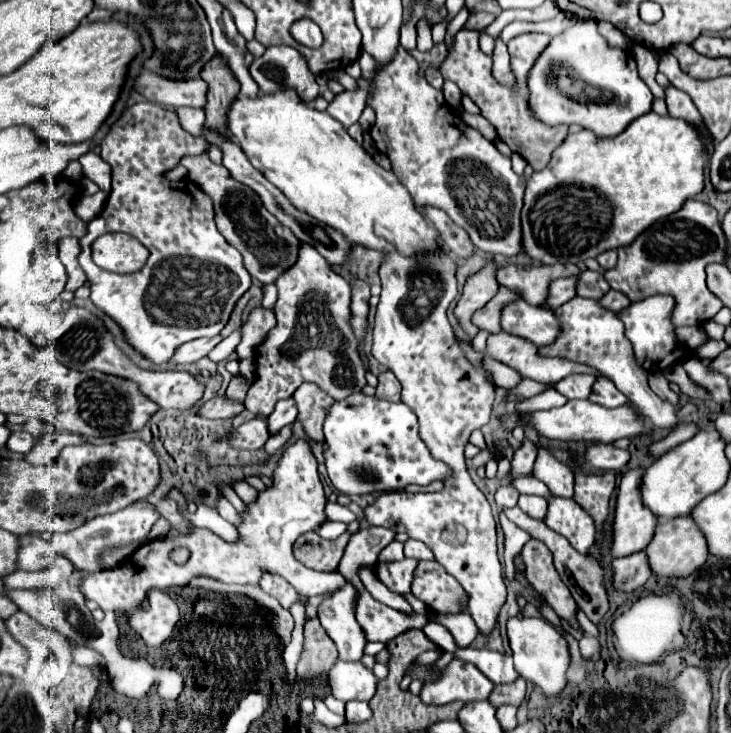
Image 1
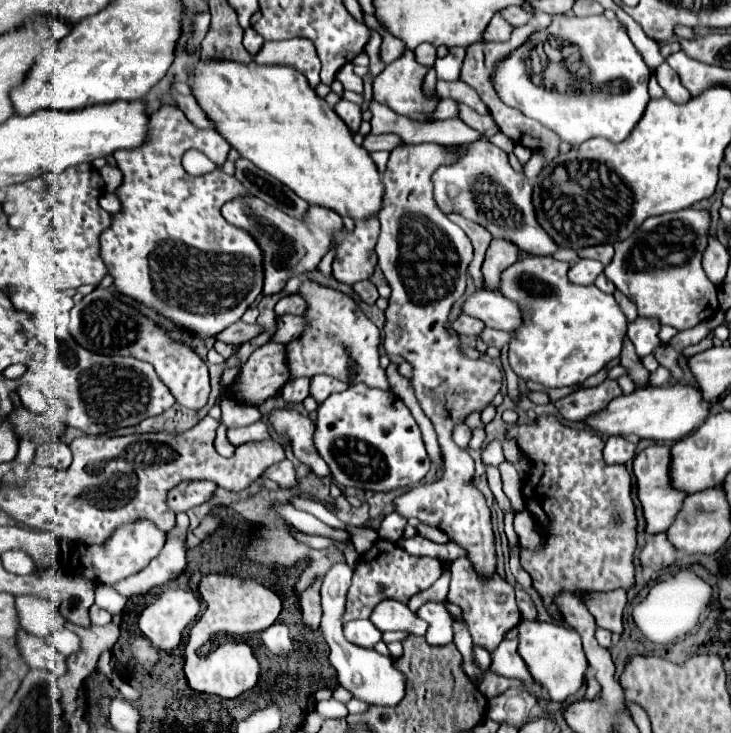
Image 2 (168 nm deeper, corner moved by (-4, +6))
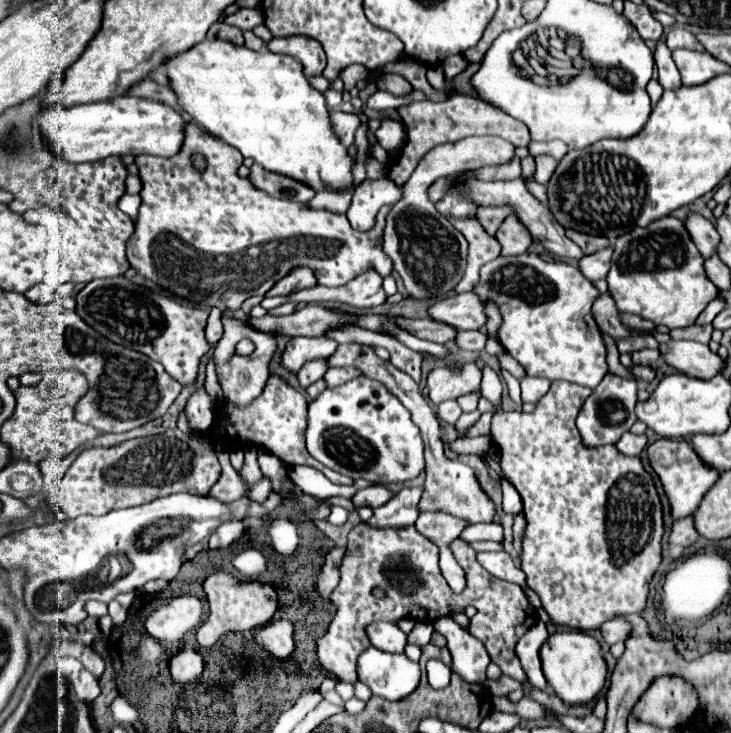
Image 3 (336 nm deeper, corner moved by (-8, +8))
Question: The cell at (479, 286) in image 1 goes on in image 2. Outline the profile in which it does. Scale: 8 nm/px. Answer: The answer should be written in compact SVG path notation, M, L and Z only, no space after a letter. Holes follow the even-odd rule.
M494 238L488 252L486 252L486 260L482 266L484 278L486 278L486 288L496 292L498 280L500 280L500 272L506 270L510 264L514 264L518 260L518 246L512 244L510 240L500 240Z

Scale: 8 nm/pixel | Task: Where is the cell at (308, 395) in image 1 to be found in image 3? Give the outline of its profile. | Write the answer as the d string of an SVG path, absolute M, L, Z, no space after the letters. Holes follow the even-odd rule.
M328 368L328 372L324 374L324 380L326 380L328 388L334 388L334 386L346 384L348 380L358 378L358 376L360 376L360 370L356 370L356 368Z

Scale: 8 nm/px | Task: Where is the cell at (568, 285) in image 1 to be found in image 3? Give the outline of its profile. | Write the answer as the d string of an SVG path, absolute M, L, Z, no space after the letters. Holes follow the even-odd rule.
M612 246L610 248L604 248L596 254L590 254L590 256L584 256L578 260L578 268L580 272L584 274L584 278L588 278L590 282L596 282L600 278L606 278L608 274L608 268L610 268L610 258L612 258Z

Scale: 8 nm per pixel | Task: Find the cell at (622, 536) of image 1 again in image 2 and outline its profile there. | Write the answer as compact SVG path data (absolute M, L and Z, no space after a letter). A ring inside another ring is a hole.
M654 444L644 448L636 458L634 458L634 476L638 480L638 496L644 508L644 516L648 520L648 534L658 534L658 532L666 532L676 514L682 508L682 502L686 498L684 490L678 490L670 484L670 464L672 464L672 456L670 456L670 444Z

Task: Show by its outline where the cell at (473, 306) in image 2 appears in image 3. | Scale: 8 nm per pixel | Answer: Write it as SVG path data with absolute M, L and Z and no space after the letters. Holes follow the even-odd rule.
M462 292L434 302L430 306L430 316L458 330L480 330L488 322L486 304L474 292Z

